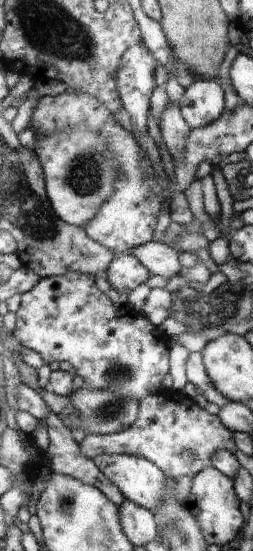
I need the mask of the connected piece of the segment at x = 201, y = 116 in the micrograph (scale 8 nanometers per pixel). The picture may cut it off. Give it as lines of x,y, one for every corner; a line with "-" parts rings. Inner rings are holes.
203,77
196,78
184,89
178,104
184,120
191,129
204,128
206,124
214,123
222,118
226,111
224,90
220,82

